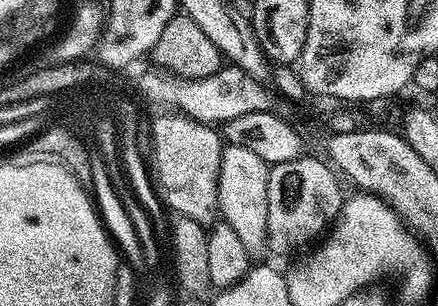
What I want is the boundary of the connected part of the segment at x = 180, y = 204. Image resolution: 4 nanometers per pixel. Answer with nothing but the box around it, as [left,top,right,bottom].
[150,113,222,225]

